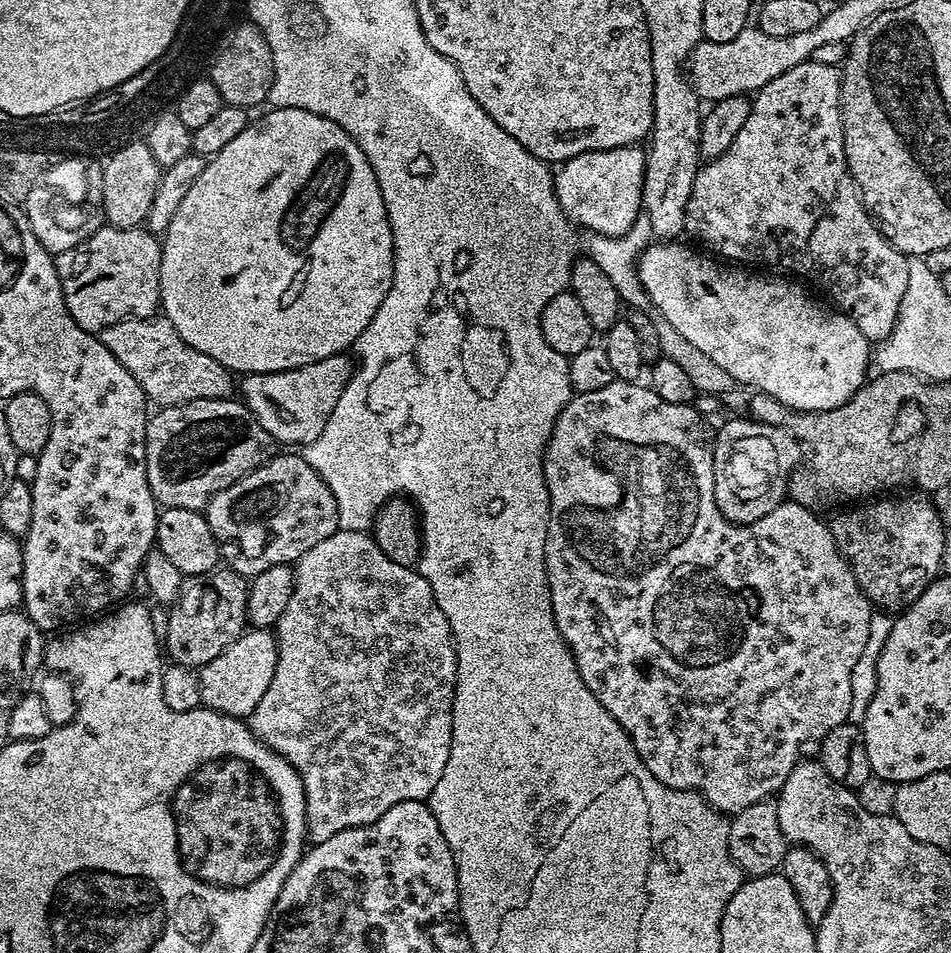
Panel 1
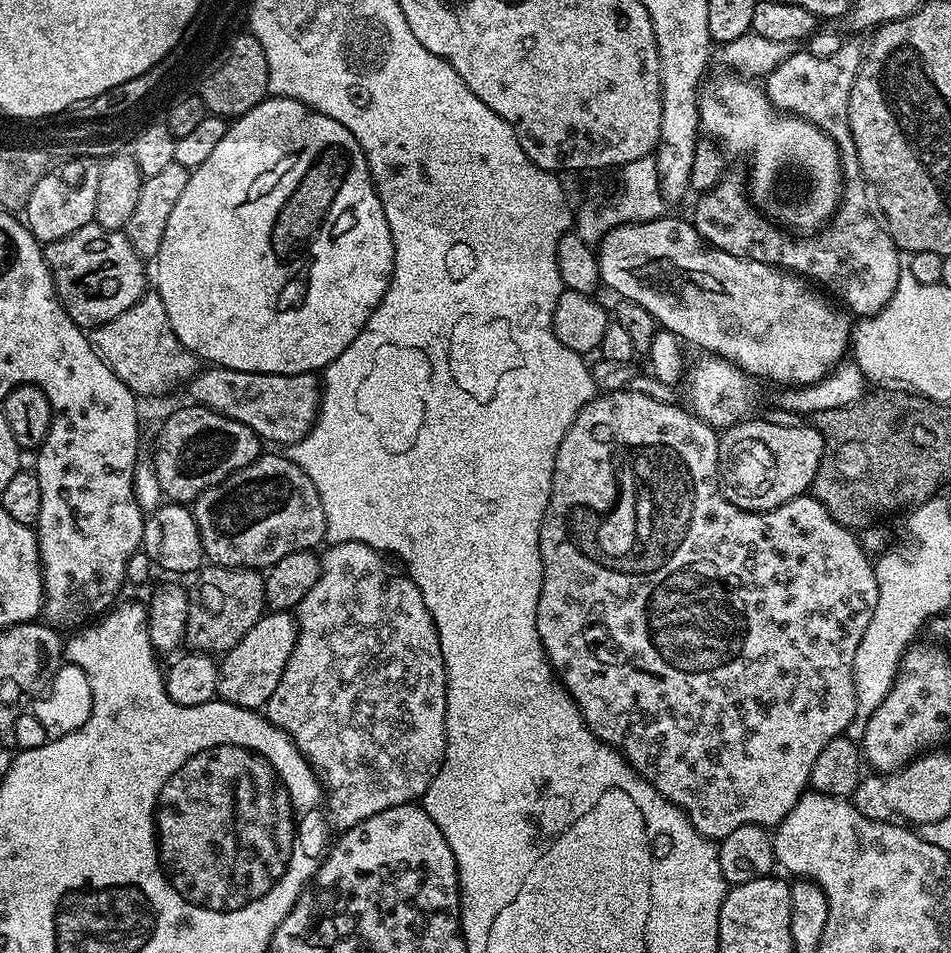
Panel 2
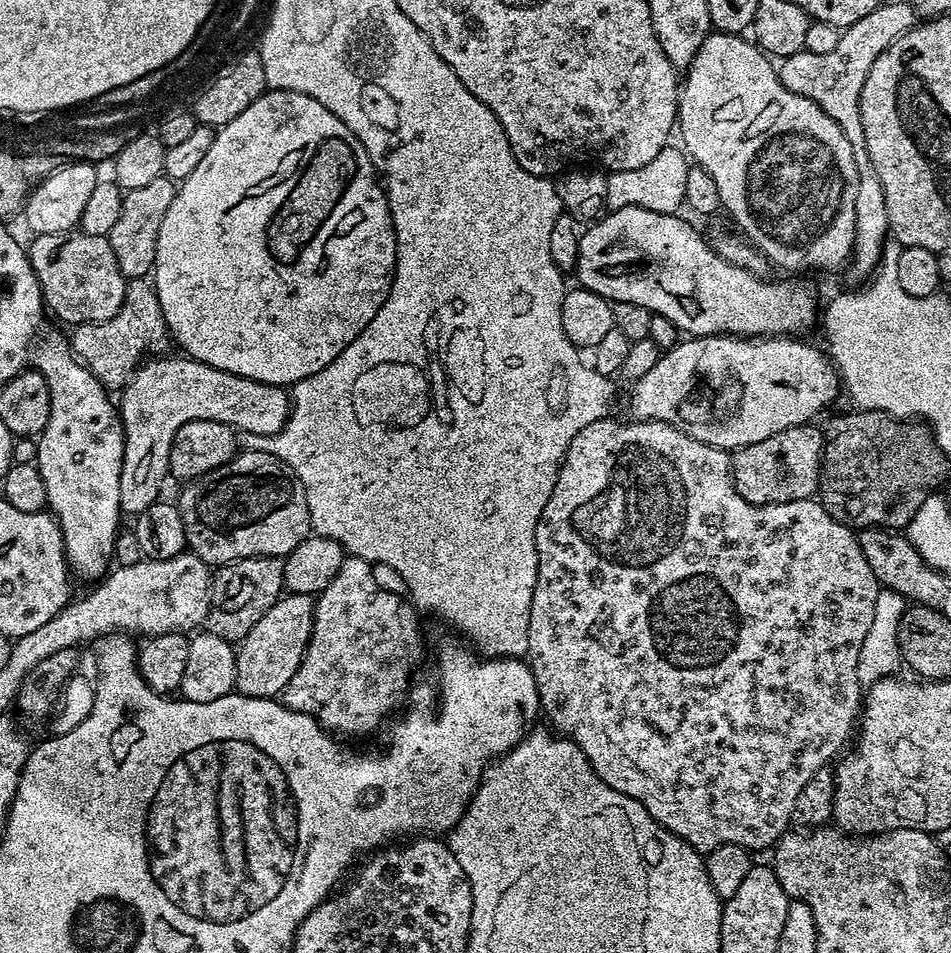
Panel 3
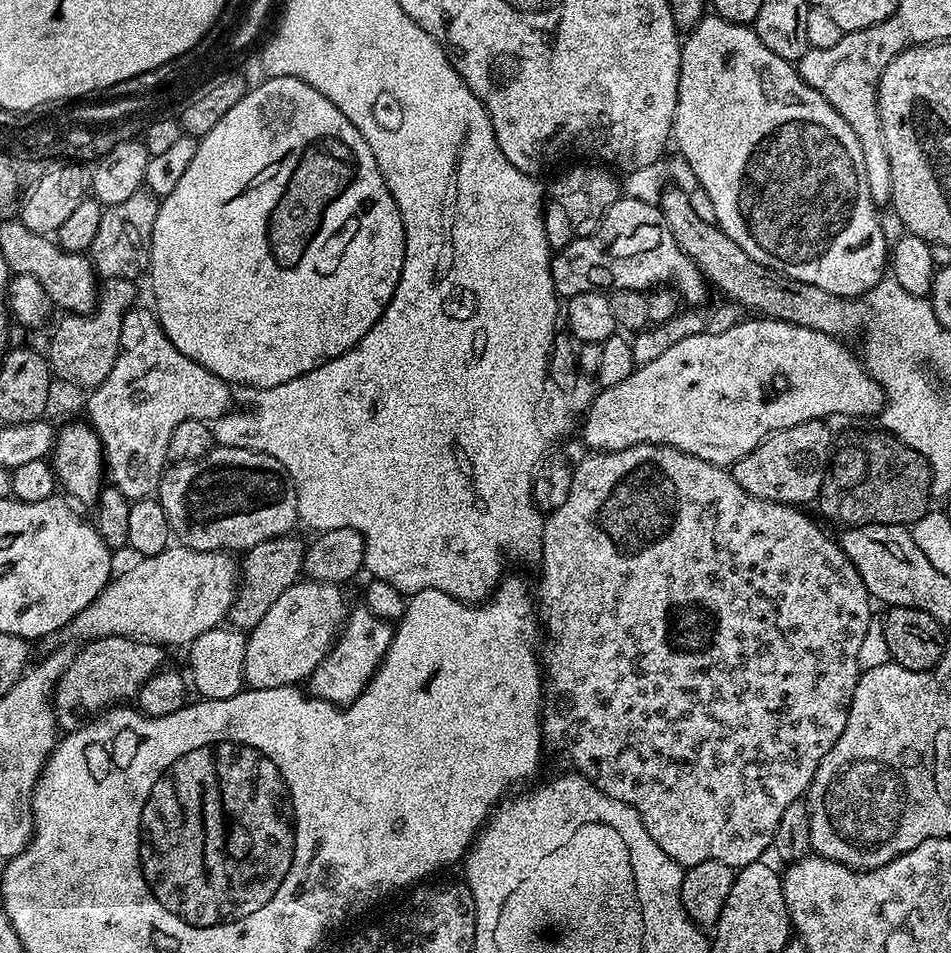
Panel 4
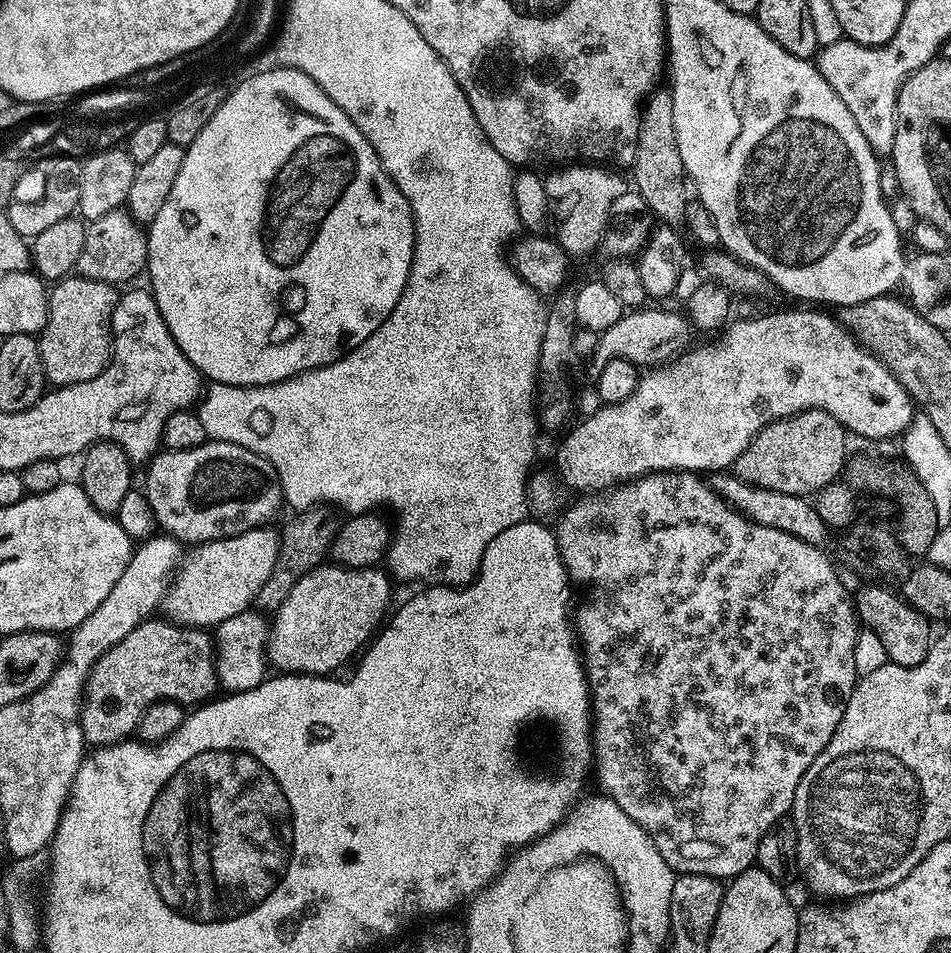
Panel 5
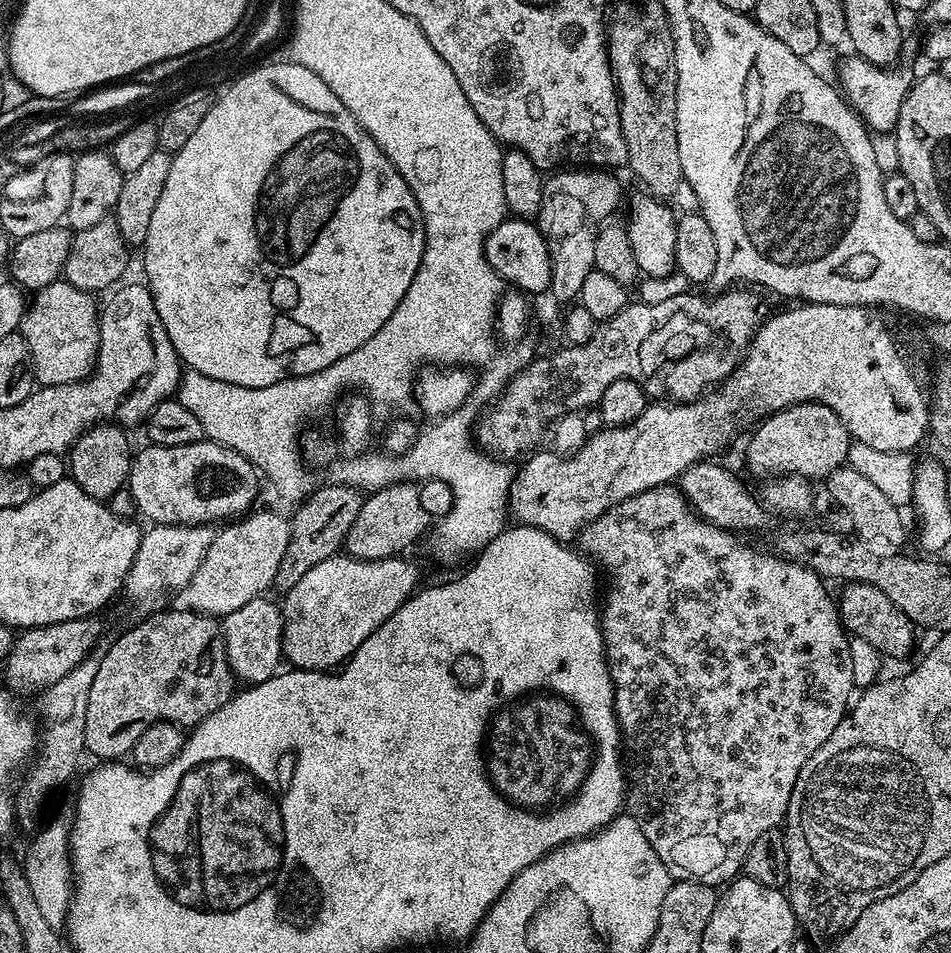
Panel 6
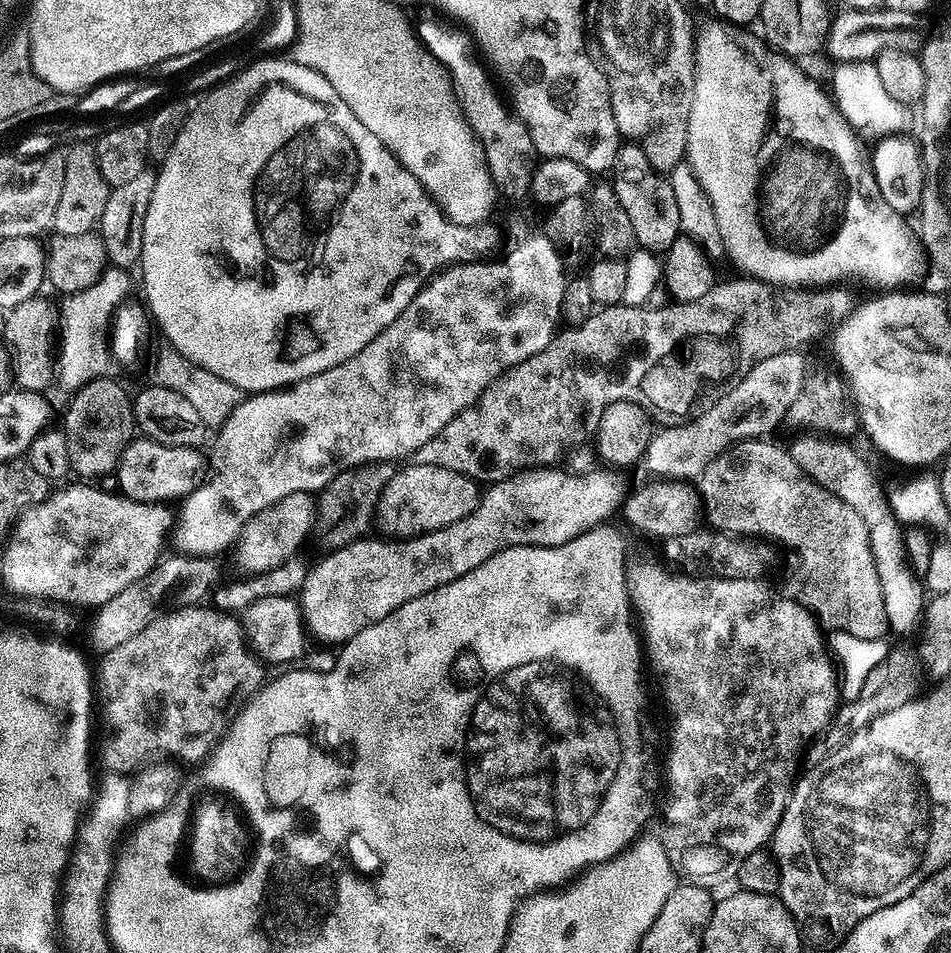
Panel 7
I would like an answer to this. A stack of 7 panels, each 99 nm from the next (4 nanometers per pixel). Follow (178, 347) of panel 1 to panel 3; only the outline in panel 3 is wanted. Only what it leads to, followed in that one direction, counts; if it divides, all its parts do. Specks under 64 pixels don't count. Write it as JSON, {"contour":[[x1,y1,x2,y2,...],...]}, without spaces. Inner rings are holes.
{"contour":[[144,278,129,279,118,314,100,324,75,325,70,332,70,343,76,359,82,361,105,388,123,389,142,358,149,354,163,353,167,349,164,347,170,344,170,333,155,287]]}

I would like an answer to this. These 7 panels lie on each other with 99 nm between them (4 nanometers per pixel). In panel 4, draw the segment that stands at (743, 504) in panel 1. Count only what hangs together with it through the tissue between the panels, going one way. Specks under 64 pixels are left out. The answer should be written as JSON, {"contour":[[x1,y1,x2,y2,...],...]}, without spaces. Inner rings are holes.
{"contour":[[824,420,802,422,798,426,771,432,750,454,731,465,732,477,748,496,769,500,775,504,808,506,817,499,824,485,824,475,834,451,832,432]]}

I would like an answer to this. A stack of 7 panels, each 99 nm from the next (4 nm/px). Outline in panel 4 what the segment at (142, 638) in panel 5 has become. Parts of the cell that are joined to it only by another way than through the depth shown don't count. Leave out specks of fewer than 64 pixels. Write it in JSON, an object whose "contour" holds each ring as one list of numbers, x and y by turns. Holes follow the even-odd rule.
{"contour":[[107,636,89,640,81,648,54,689,56,722,65,733,75,732,81,721,99,716,109,705,120,706,136,698,143,684,166,664,165,649,148,640]]}

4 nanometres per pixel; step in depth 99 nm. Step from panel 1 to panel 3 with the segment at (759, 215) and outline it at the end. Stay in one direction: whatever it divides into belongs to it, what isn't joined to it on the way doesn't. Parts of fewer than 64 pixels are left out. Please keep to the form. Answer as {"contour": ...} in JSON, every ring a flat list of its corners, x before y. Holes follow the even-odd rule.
{"contour":[[882,2,877,8,870,10,866,18,843,29,838,46,830,50,830,54,810,54,802,51,793,56,783,57,778,64,782,86,786,86,786,90,794,90,794,94,802,94,802,98,810,98,810,102,814,102,822,111,830,114,830,118,838,122,842,134,846,134,850,150,854,150,854,162,858,166,858,202,854,202,856,237,852,243,850,263,846,268,846,273,848,272,852,280,867,281,875,273,880,266,880,259,884,256,886,241,890,236,886,194,882,194,882,182,878,182,874,174,874,166,866,150,866,138,862,134,860,113,862,86,866,86,866,74,870,74,870,66,874,66,878,54,886,51,893,40,916,27,917,23,918,13,911,3]]}

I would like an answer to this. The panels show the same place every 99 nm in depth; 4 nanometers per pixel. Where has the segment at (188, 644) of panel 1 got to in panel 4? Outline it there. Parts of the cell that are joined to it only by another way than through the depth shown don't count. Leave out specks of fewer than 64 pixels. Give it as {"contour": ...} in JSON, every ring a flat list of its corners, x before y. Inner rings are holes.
{"contour":[[296,534,270,538,266,542,258,542,258,546,248,549,242,560,242,576,248,579,248,585,241,587,236,594,226,617,227,623,236,630,250,630,262,622,262,614,274,606,278,599,290,586,301,579,304,570,305,541,300,541]]}

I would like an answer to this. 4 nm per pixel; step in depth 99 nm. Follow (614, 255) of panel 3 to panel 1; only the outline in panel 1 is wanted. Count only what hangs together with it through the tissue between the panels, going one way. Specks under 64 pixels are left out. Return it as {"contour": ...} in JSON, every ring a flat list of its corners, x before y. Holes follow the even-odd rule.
{"contour":[[653,242,649,244,649,246,645,248,639,256,639,261,637,265,637,277,641,280,641,284,645,288,646,294,649,296,649,300,652,303,652,306,656,307,657,310,661,312,662,317,666,318,667,322,670,322,671,326,674,326,674,329,678,330,679,334,682,334,683,337,691,343,691,345,698,346,698,349,702,350,702,352,705,353,707,357,711,359,711,361,716,362,718,366,722,366,722,369,726,370,726,373,730,374,732,379,736,380,737,385,744,386,745,384,745,386,748,387,748,390,755,390,758,392,765,392,766,394,770,394,774,398,778,398,778,402,782,402,793,412,825,412,826,410,830,410,831,408,837,408,838,406,842,406,842,402,846,402,847,400,849,400,849,398,853,396,856,391,863,386,863,384,866,383,870,376,870,371,868,372,868,364,870,368,870,341,868,341,868,339,865,338,865,336,862,334,862,330,858,330,858,326,855,324,855,322,853,322,850,317,844,315,844,313,839,310,833,310,831,307,828,307,829,309,823,308,823,306,820,305,818,301,811,300,811,298,808,297,809,289,805,287,803,283,797,282,795,279,789,278,787,275,764,274,768,276,751,276,751,274,748,273,751,271,745,270,743,267,740,266,724,266,728,268,719,268,719,266,715,264,715,262,717,263,717,261,713,259,711,255,705,254,703,251,700,252,695,252,695,250,692,248,683,248,683,246,680,245,680,242]]}

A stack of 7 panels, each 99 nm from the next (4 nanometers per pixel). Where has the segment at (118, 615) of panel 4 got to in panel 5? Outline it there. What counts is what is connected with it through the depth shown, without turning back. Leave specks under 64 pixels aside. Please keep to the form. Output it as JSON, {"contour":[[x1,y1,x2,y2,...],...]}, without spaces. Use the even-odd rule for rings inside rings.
{"contour":[[272,526,249,528,225,540,211,540,208,544,198,544,192,552,181,559,174,575,171,577,167,591,162,599,162,612,169,621,185,625,189,628,211,629,217,624,226,622,226,618,234,618,234,614,242,614,253,607,256,595,266,586,270,574,276,565,280,553,280,537]]}

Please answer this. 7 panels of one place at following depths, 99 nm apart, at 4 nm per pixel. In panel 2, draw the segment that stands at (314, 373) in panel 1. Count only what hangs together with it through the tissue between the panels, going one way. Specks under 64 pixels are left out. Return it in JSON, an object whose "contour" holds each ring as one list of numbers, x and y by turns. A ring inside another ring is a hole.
{"contour":[[208,366,197,371,196,377,189,380,186,391,193,396,197,405,214,410,226,418,234,418,243,424,249,424,260,435,261,441,273,440,276,444,287,446,296,444,310,429,320,410,320,393,322,384,311,372,302,374,274,374,273,372,247,372,246,370,230,370,219,366]]}

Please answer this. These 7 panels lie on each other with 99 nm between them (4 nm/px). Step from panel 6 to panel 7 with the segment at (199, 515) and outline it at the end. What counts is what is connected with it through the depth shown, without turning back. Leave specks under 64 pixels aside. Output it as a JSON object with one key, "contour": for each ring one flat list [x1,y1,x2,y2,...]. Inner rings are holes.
{"contour":[[133,438,126,446,121,460,114,471,114,479,120,483,119,491,123,495,137,500,143,504,164,504,172,502,168,500,183,501,196,488,205,483,206,480,206,456,203,451,195,448,179,448,178,446,166,446,162,442,154,442,147,438]]}

